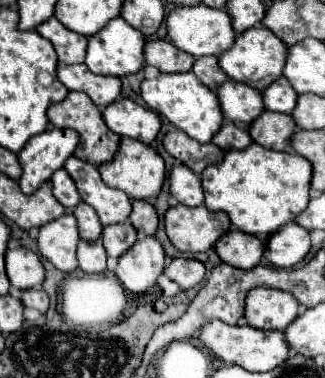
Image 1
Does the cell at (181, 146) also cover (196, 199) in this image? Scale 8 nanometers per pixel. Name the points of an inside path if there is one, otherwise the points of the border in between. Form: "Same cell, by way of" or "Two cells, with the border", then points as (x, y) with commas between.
Two cells, with the border (177, 162), (185, 164), (185, 166), (188, 166), (191, 170), (193, 170), (193, 172), (196, 172), (198, 175), (200, 175)

